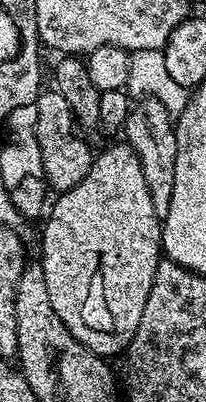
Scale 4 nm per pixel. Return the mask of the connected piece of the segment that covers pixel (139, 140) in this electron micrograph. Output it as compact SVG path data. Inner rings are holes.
M148 95L130 108L123 126L124 144L135 151L139 163L143 167L143 179L147 179L147 191L151 193L151 203L155 203L158 217L164 219L167 207L171 203L171 186L175 183L175 147L177 134L174 118L163 107L163 103Z

